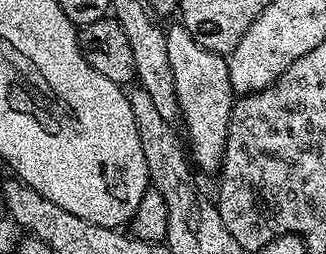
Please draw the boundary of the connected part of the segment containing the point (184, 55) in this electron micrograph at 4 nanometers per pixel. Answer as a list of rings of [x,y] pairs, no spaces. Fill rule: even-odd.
[[[180,21],[168,24],[165,36],[167,57],[171,60],[171,73],[175,76],[175,95],[179,101],[181,119],[185,123],[184,134],[187,136],[187,151],[191,156],[192,166],[198,172],[216,172],[225,156],[229,122],[235,102],[226,56],[203,49],[203,45],[199,45],[199,41],[191,37],[191,33]]]

